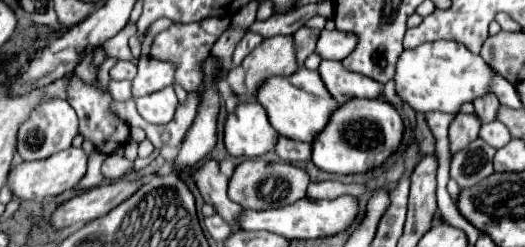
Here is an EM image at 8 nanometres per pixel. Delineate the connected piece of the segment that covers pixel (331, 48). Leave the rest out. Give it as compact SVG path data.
M320 31L320 39L316 43L316 53L322 59L336 59L342 61L352 49L356 47L356 37L352 33L342 33L342 31Z

